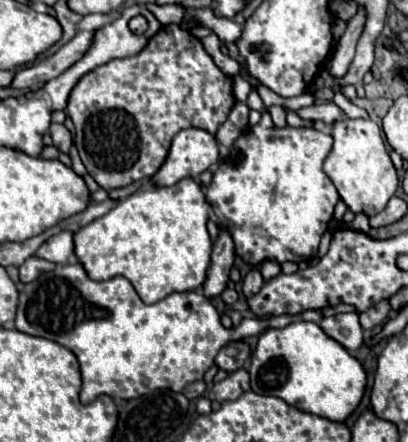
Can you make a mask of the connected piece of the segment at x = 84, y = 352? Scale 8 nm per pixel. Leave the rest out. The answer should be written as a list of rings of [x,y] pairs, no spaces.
[[[80,262],[58,264],[52,272],[38,276],[30,284],[24,284],[24,288],[20,290],[20,304],[16,312],[16,328],[20,332],[54,340],[76,354],[80,372],[82,372],[82,392],[80,392],[82,404],[92,402],[100,394],[108,394],[120,400],[130,400],[130,398],[138,398],[154,390],[182,392],[186,384],[202,380],[204,372],[214,364],[216,352],[222,346],[226,346],[226,342],[257,336],[268,328],[283,328],[300,320],[320,324],[322,312],[321,310],[307,310],[294,316],[284,314],[265,320],[243,319],[238,328],[226,330],[220,322],[216,308],[200,292],[174,292],[156,304],[144,304],[140,296],[136,294],[134,286],[126,278],[116,276],[112,280],[96,282],[88,278]]]

